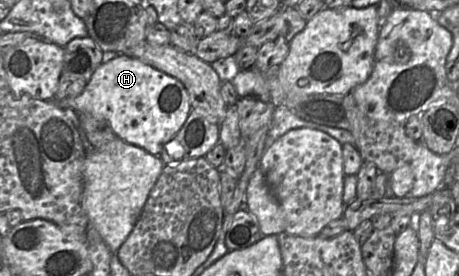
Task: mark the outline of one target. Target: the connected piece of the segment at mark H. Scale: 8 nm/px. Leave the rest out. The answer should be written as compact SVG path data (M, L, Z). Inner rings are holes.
M124 54L106 56L83 92L74 99L66 99L66 104L78 113L106 120L116 137L155 156L159 156L163 144L174 137L192 111L182 82Z

